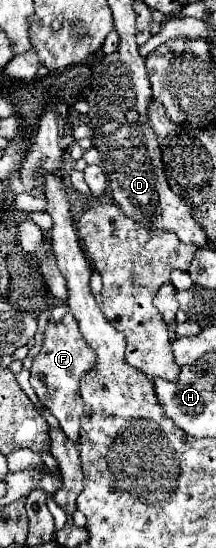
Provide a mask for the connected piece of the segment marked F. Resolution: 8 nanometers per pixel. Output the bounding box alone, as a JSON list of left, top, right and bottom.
[31,314,95,442]

